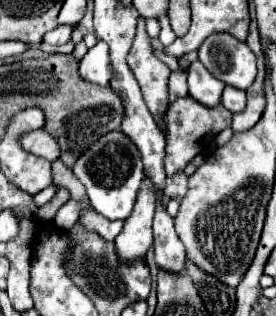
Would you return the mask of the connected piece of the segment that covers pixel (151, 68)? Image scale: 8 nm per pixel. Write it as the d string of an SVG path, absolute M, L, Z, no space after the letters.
M139 16L139 20L137 20L137 34L135 34L131 52L127 56L127 64L133 70L139 86L141 86L143 98L145 98L151 114L155 116L157 124L163 126L161 118L163 118L163 112L169 104L169 98L167 98L169 68L153 54L151 38L145 30L143 16Z

